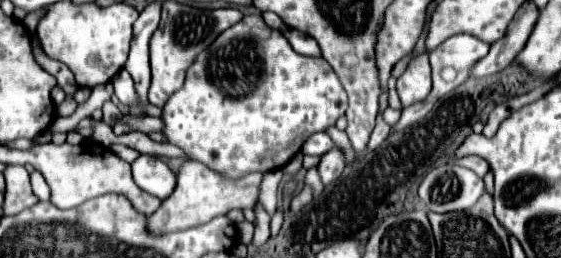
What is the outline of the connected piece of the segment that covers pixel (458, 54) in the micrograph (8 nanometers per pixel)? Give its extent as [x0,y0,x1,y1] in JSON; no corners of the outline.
[430,33,488,99]

